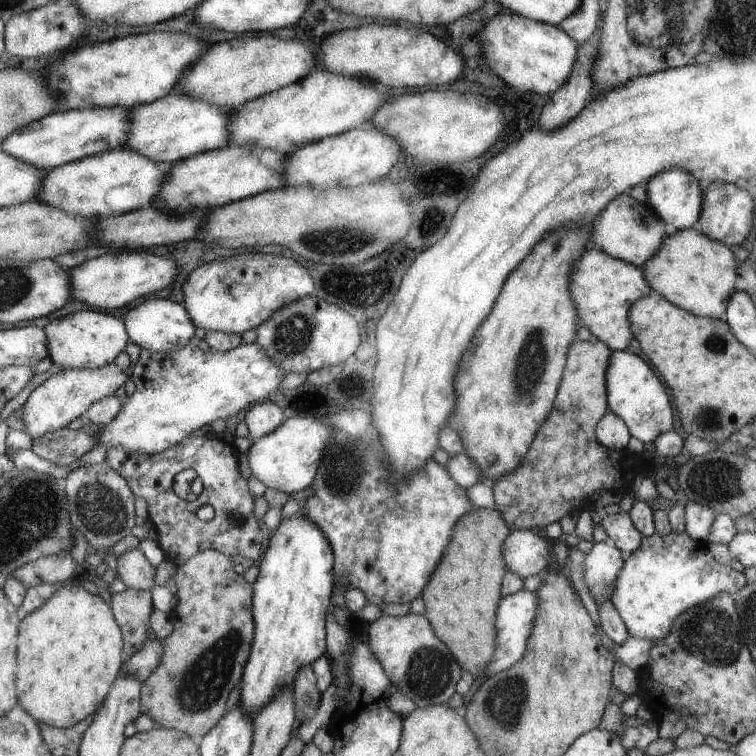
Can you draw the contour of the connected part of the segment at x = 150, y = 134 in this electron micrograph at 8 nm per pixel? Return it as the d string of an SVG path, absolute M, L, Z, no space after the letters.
M169 92L156 101L128 109L130 129L123 147L156 163L174 163L211 149L220 149L227 144L230 112L179 92Z

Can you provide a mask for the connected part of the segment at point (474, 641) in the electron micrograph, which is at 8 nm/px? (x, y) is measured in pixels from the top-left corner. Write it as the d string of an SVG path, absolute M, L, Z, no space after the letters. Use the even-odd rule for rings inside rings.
M471 509L463 513L456 519L441 562L433 569L433 578L428 578L420 592L425 618L437 630L436 637L473 678L481 674L496 648L496 608L501 598L501 581L507 572L502 546L509 533L507 523L495 509Z

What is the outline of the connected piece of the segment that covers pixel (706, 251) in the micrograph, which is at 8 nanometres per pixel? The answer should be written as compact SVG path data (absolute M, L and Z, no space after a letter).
M692 227L667 233L656 253L641 266L651 290L698 317L721 319L735 282L735 258L722 242Z

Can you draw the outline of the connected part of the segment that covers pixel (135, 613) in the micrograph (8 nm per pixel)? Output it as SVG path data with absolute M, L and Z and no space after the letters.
M128 588L110 596L113 618L124 634L124 649L128 653L136 652L147 640L149 614L153 609L150 591L138 591Z

